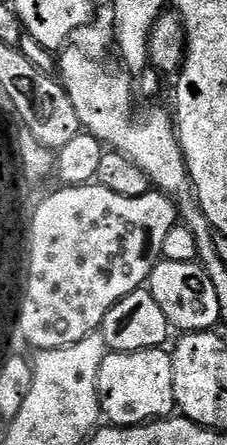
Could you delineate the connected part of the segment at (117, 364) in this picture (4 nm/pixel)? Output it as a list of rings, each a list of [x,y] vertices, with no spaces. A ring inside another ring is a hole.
[[[167,349],[105,353],[96,376],[100,413],[113,426],[142,426],[169,417],[176,410],[172,383],[172,355]]]

